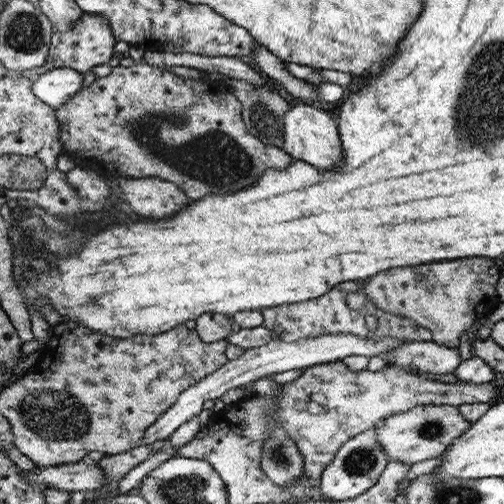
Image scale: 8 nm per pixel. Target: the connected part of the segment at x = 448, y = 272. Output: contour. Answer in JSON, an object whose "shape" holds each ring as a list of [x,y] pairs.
{"shape":[[[472,256],[456,260],[438,261],[421,265],[388,268],[363,281],[366,298],[392,314],[414,320],[418,327],[432,334],[432,342],[459,347],[461,335],[475,320],[496,308],[501,301],[496,294],[496,283],[501,276],[500,261],[486,256]]]}

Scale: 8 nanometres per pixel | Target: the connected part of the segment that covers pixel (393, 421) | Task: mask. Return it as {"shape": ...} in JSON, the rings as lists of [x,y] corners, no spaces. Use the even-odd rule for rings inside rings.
{"shape":[[[418,405],[408,411],[394,413],[376,424],[378,444],[384,448],[389,462],[399,460],[404,464],[416,464],[422,460],[439,457],[446,447],[472,425],[458,407],[450,405]]]}

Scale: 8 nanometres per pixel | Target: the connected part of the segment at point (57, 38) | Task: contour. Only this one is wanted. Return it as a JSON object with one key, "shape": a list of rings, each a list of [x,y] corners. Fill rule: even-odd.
{"shape":[[[86,14],[81,20],[72,24],[72,30],[68,32],[53,32],[50,38],[50,50],[48,50],[48,60],[44,62],[44,66],[33,68],[20,72],[22,77],[30,78],[34,73],[43,74],[46,71],[57,68],[71,68],[78,72],[84,73],[92,71],[94,68],[105,65],[110,58],[114,56],[114,36],[112,36],[112,28],[110,22],[106,18],[100,16]]]}

